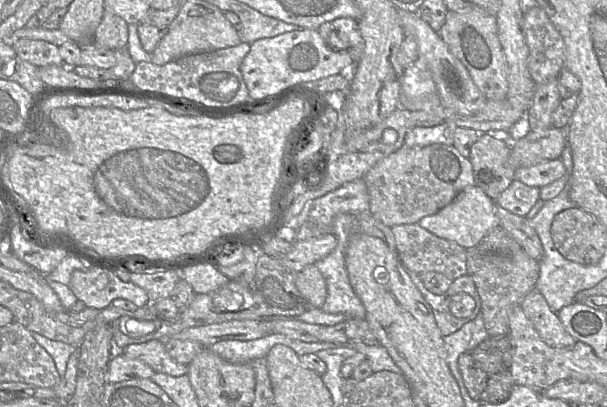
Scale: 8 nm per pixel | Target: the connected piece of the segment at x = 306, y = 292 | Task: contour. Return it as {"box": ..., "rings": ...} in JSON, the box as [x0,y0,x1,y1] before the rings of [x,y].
{"box":[295,263,327,308],"rings":[[[315,263],[296,273],[295,284],[307,304],[321,308],[327,297],[326,281]]]}

